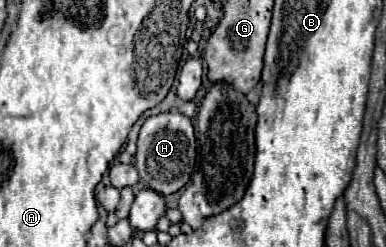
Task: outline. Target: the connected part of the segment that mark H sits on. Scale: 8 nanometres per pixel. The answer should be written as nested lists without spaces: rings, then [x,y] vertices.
[[[161,112],[157,116],[149,116],[139,132],[135,168],[141,180],[163,196],[181,190],[189,182],[191,172],[195,168],[193,122],[181,112]]]

